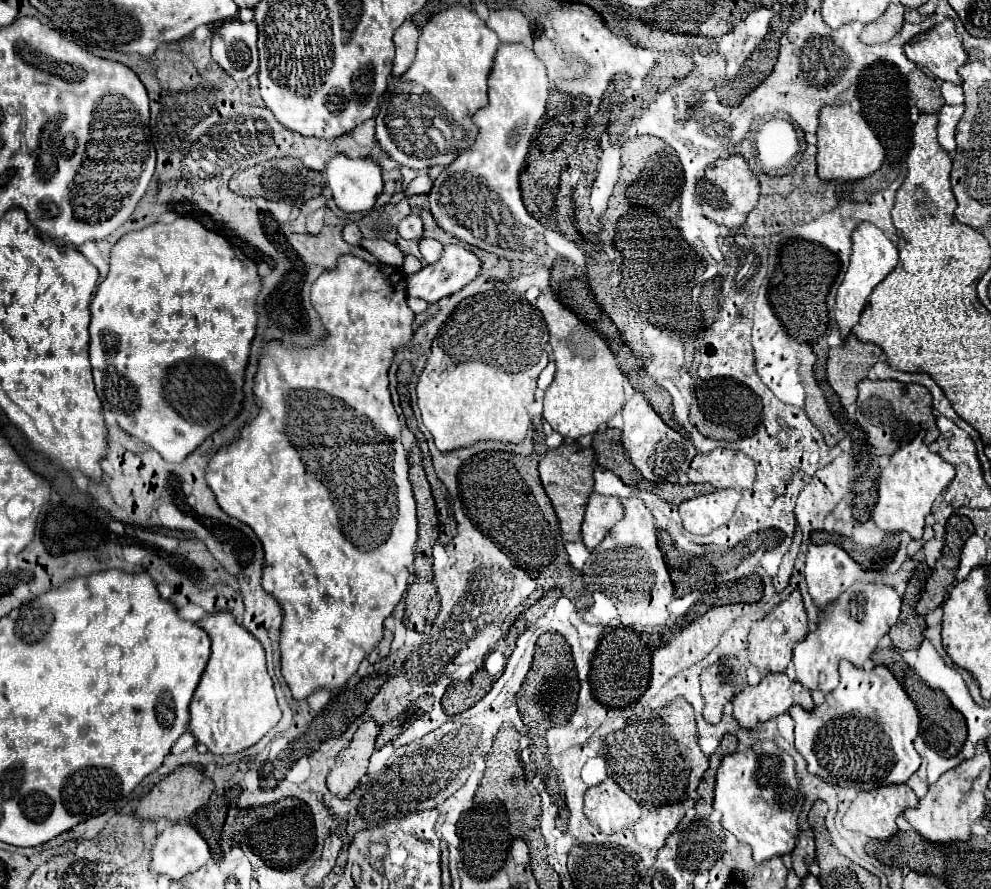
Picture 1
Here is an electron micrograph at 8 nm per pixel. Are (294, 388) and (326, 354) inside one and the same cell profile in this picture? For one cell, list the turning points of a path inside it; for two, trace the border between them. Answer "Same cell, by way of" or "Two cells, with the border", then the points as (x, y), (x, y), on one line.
Same cell, by way of (314, 370)

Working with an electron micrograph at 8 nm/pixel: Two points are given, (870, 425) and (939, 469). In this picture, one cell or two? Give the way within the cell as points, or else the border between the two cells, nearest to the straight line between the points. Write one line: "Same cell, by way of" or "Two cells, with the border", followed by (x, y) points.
Two cells, with the border (890, 456), (902, 446), (912, 443), (913, 439), (916, 439), (917, 435), (921, 433), (924, 433), (924, 442), (928, 446)

